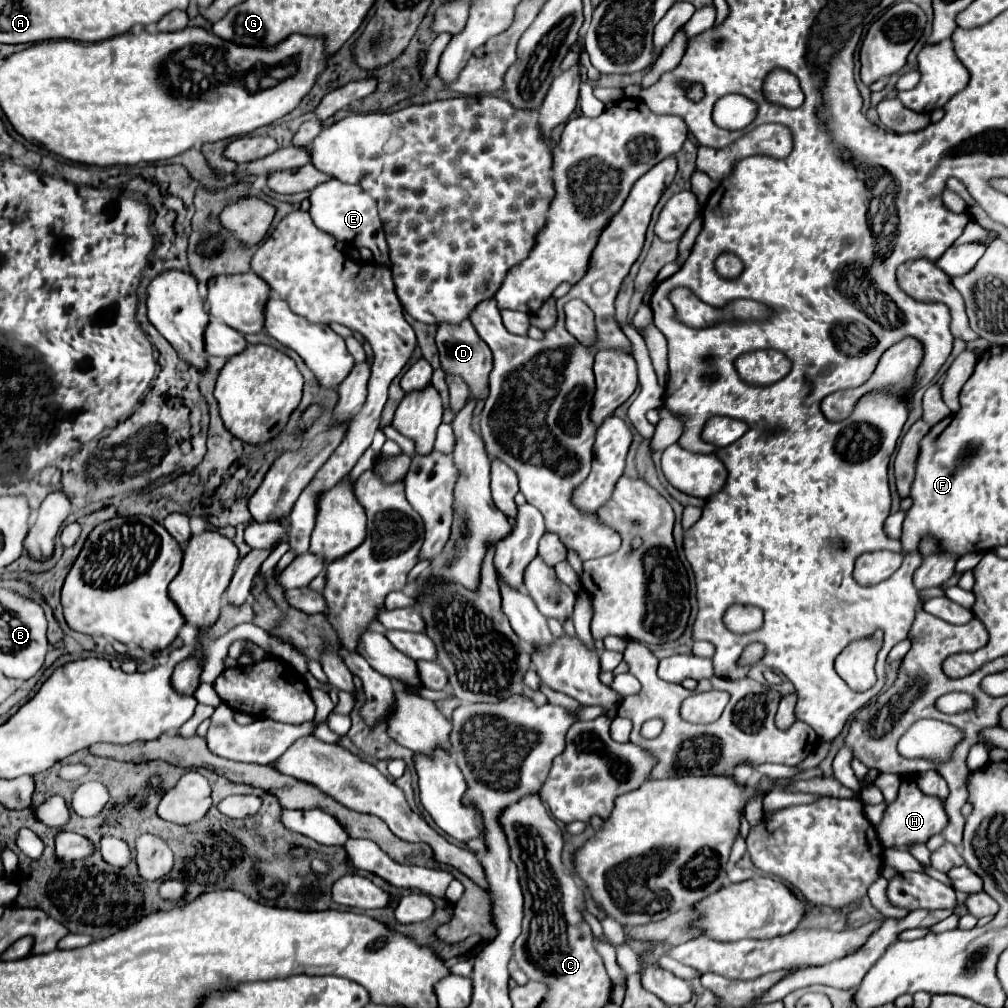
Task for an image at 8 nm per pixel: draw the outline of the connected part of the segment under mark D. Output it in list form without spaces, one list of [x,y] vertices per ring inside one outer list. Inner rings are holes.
[[[469,318],[463,320],[463,322],[459,322],[459,324],[455,324],[455,326],[449,326],[449,324],[439,326],[435,340],[437,340],[437,348],[439,348],[439,358],[441,358],[443,370],[451,372],[451,374],[459,374],[467,382],[467,386],[469,386],[469,398],[477,400],[475,414],[479,414],[483,410],[483,402],[487,398],[489,372],[493,368],[493,358],[491,358],[489,346],[479,338],[479,334],[473,328],[473,324],[471,324]]]

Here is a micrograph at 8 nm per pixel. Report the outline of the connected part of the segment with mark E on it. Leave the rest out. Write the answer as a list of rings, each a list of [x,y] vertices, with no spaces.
[[[333,178],[331,182],[319,184],[311,192],[309,202],[311,202],[309,216],[311,216],[313,224],[319,230],[331,234],[335,240],[349,242],[349,244],[353,244],[357,248],[361,248],[361,246],[369,248],[373,252],[377,264],[383,264],[383,266],[391,268],[385,230],[383,230],[383,226],[379,222],[375,200],[371,198],[371,194],[367,194],[367,190],[363,190],[361,186],[355,186],[355,184],[351,186],[351,184],[345,184],[345,182],[339,182],[339,180]]]

